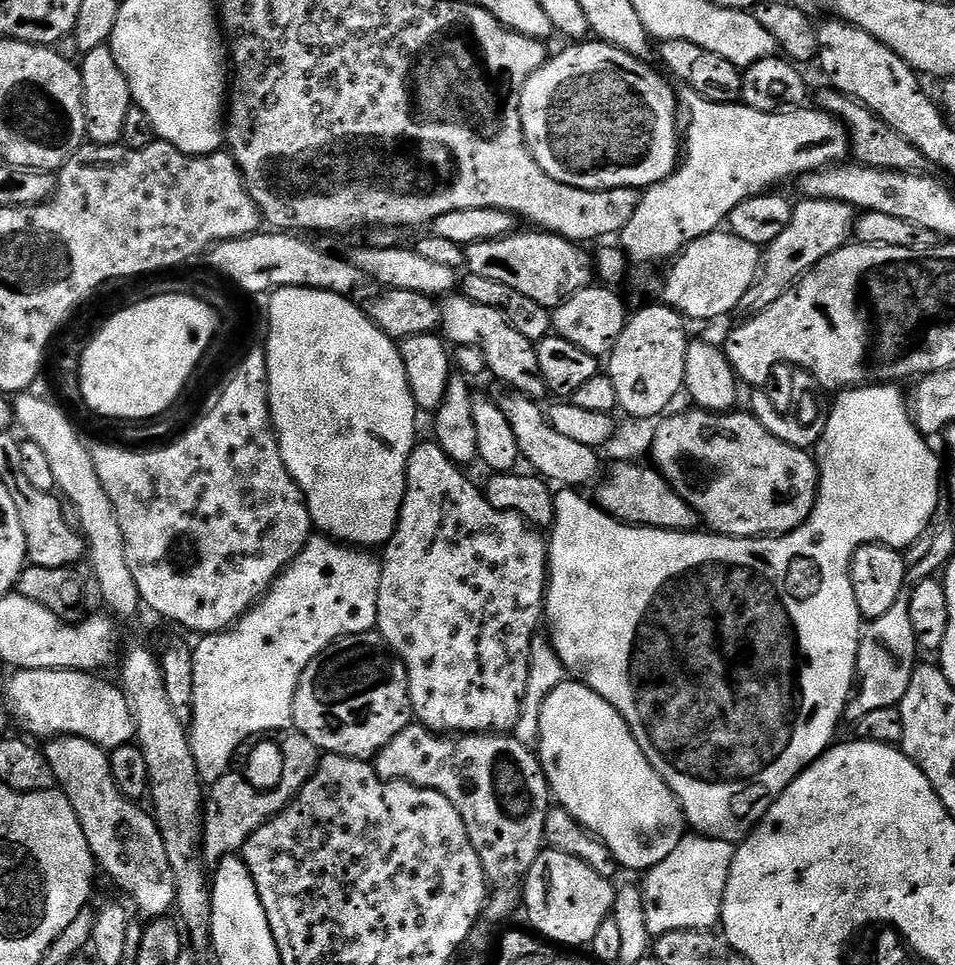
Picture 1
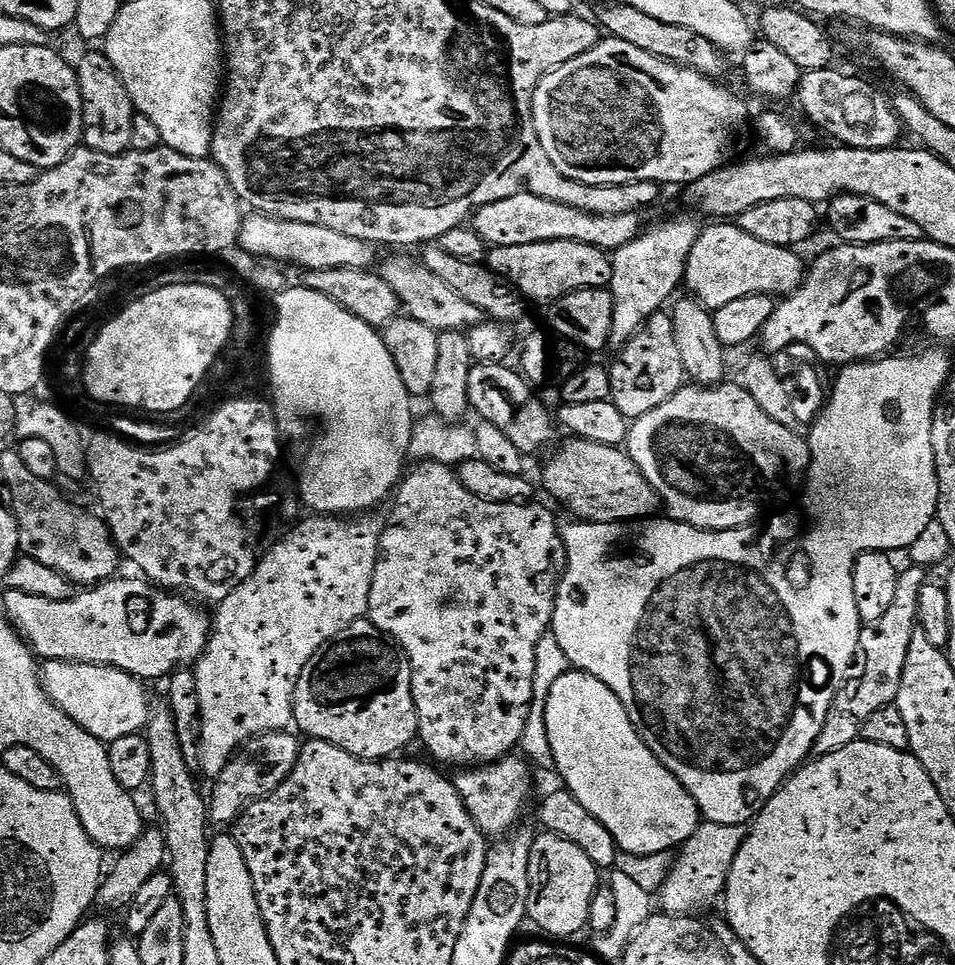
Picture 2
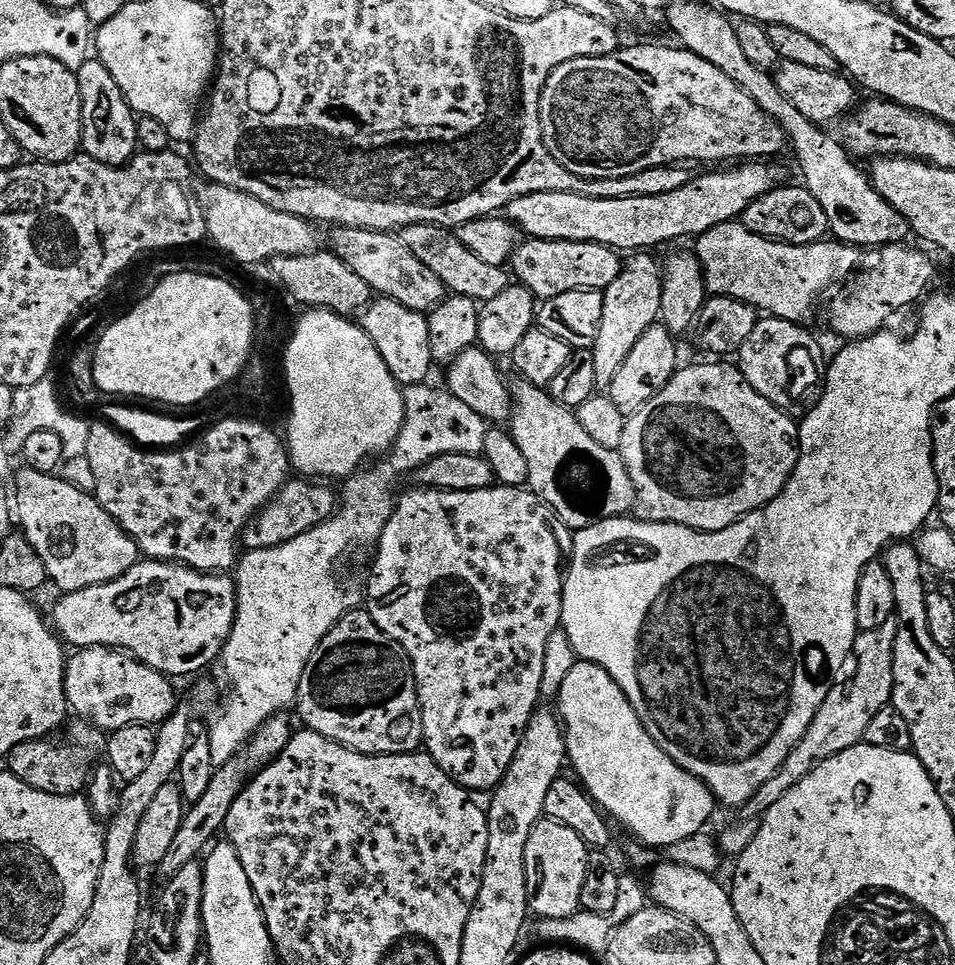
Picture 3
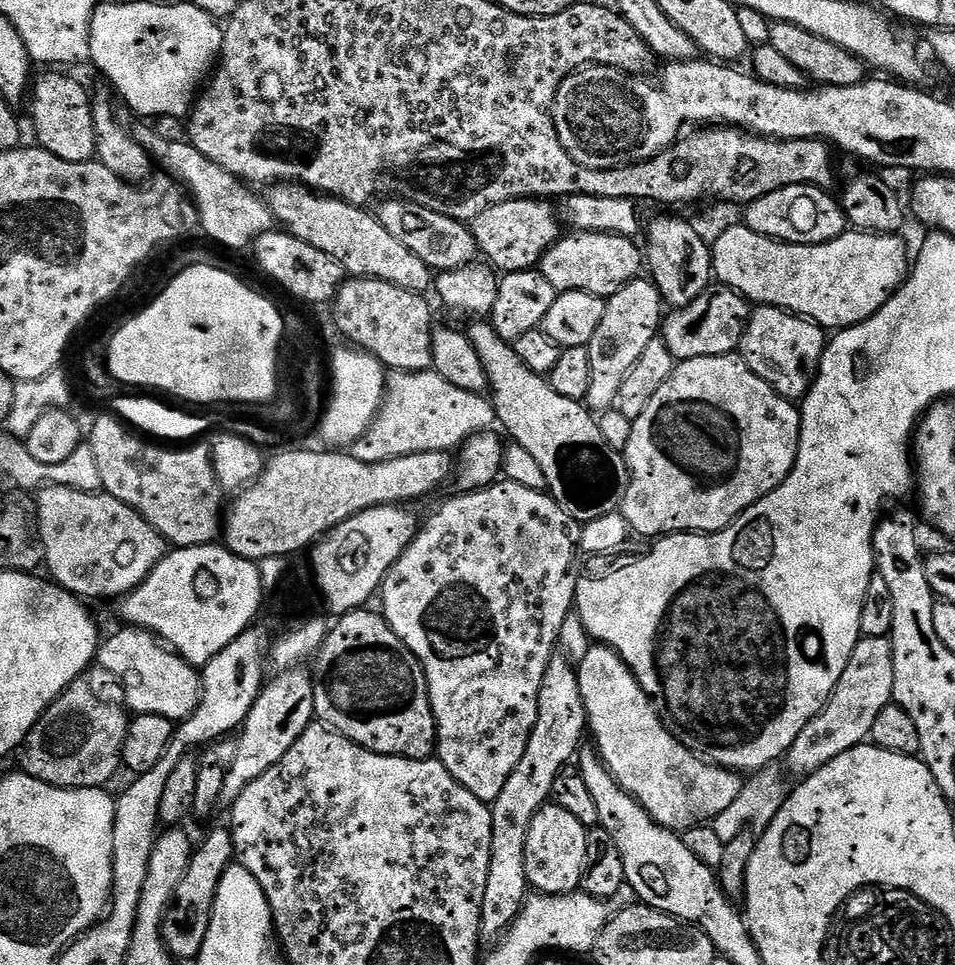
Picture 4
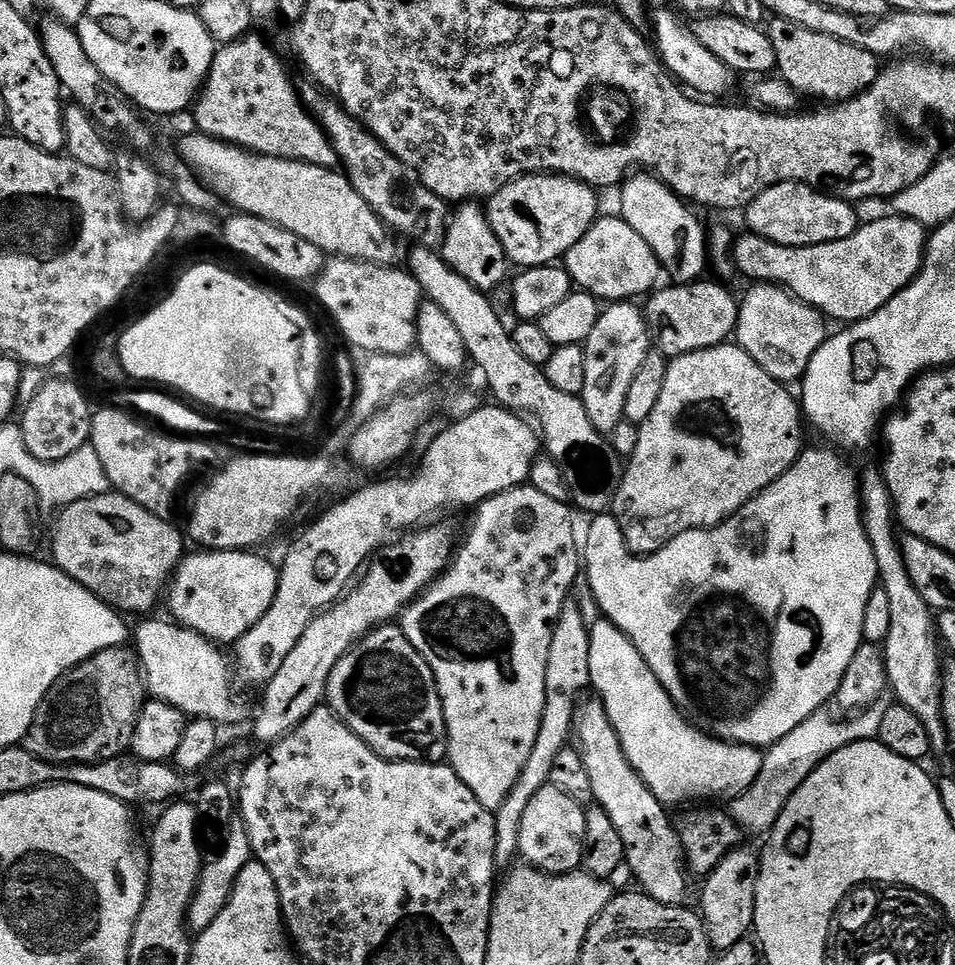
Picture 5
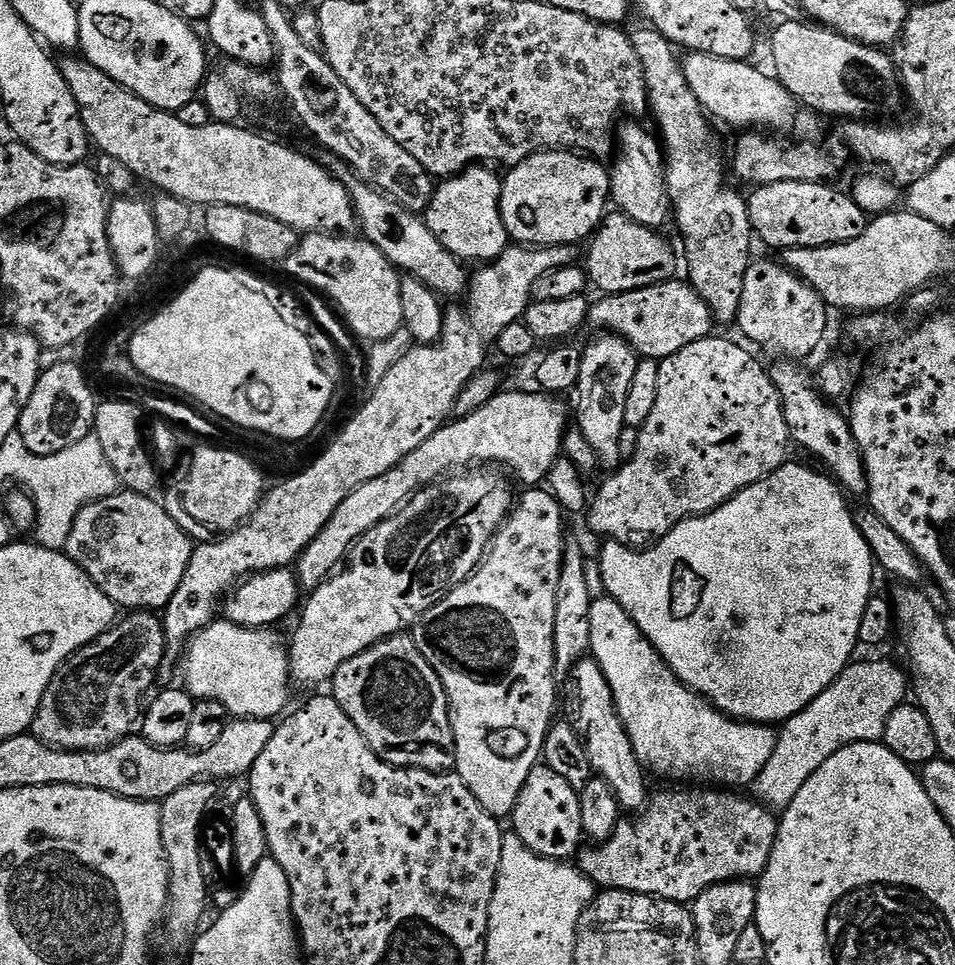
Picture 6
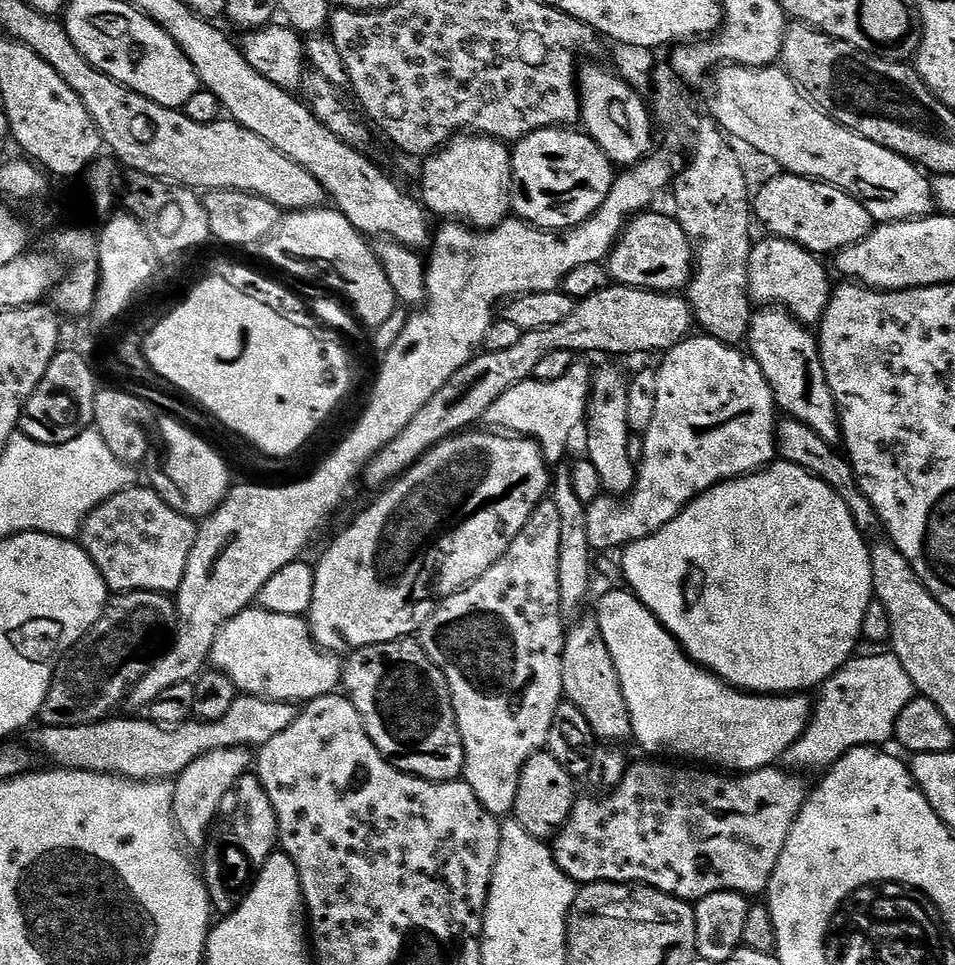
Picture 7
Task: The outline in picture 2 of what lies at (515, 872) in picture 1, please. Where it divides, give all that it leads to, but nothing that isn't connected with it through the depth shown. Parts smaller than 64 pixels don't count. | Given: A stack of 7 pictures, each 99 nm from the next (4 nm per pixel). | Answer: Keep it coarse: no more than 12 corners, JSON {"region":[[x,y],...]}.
{"region":[[509,754],[455,773],[485,837],[523,821],[532,796],[527,759]]}

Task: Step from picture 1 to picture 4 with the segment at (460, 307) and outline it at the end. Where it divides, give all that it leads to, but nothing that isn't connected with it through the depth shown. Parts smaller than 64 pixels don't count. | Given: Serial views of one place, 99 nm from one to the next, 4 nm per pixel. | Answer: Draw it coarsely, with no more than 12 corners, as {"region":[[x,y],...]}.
{"region":[[298,184],[267,192],[283,231],[349,277],[421,294],[432,269],[367,207]]}

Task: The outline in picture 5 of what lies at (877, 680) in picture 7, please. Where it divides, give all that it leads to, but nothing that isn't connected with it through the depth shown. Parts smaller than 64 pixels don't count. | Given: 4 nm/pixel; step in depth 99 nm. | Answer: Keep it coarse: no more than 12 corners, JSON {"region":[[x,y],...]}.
{"region":[[887,703],[851,718],[821,710],[764,752],[731,801],[745,833],[771,832],[830,754],[879,737]]}

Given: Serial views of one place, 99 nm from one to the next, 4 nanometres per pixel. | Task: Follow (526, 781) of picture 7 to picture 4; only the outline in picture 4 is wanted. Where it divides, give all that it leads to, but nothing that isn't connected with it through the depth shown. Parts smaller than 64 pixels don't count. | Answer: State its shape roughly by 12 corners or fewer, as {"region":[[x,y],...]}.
{"region":[[543,804],[526,834],[526,878],[565,896],[582,882],[588,828]]}

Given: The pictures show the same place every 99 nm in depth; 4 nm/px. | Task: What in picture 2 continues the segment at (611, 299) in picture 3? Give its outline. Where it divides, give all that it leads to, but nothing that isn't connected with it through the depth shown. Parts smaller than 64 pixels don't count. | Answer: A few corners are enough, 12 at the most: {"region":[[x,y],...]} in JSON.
{"region":[[676,216],[611,253],[619,350],[677,295],[702,224]]}

